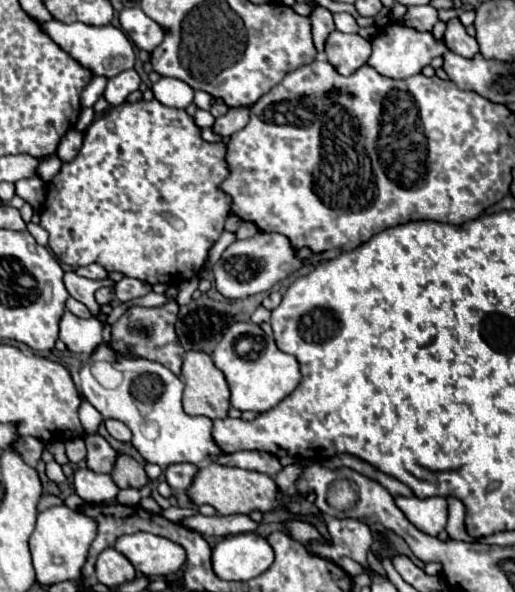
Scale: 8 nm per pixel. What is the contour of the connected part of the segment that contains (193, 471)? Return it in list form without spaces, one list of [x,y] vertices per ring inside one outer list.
[[[177,463],[169,465],[165,471],[167,483],[173,491],[187,491],[189,483],[193,483],[193,475],[197,475],[199,467],[193,467],[193,463]]]

